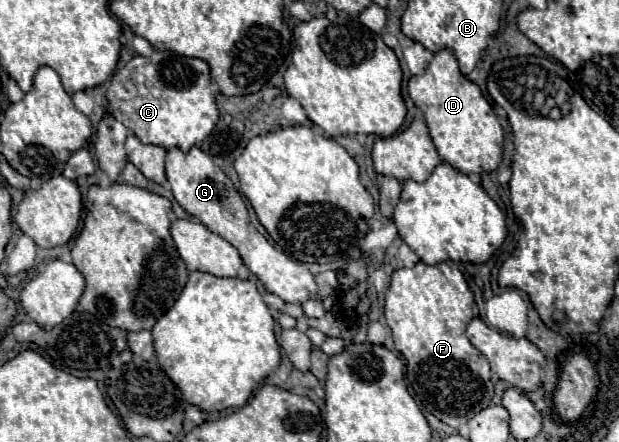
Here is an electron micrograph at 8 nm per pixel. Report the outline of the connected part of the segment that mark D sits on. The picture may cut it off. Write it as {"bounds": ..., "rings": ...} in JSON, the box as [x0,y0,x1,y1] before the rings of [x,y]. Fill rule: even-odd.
{"bounds":[408,48,504,174],"rings":[[[450,48],[436,52],[422,76],[410,78],[408,92],[414,104],[422,110],[434,146],[444,162],[464,174],[484,174],[498,168],[502,162],[504,130],[480,86],[460,72],[458,60]]]}

